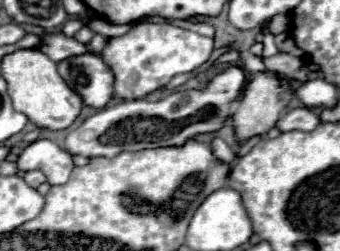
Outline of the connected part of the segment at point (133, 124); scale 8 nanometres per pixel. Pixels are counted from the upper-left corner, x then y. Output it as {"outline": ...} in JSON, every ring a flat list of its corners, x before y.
{"outline":[[230,66,216,74,206,88,174,92,162,100,130,100,114,106,106,106,86,118,82,126,66,136,66,152,80,154,84,158,114,158,120,152,140,152,146,148,180,148,198,134,218,132,228,124,232,108,246,86,246,74,240,66]]}

